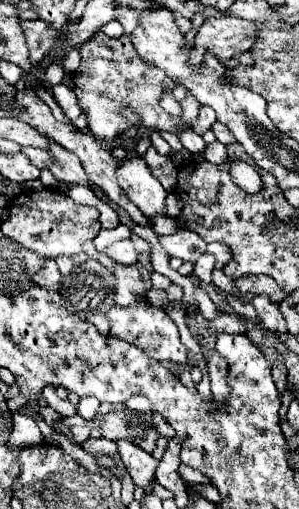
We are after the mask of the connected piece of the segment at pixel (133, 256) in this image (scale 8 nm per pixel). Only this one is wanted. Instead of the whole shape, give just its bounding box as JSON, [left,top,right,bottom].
[105,240,139,266]

